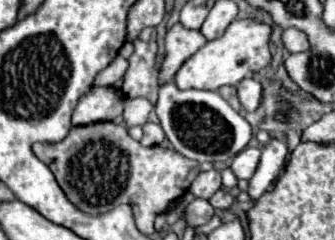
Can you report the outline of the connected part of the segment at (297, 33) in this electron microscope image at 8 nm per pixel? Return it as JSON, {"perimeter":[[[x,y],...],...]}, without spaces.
{"perimeter":[[[287,28],[283,32],[283,44],[287,46],[289,52],[305,52],[309,46],[307,34],[303,34],[301,30],[295,30],[295,28]]]}

